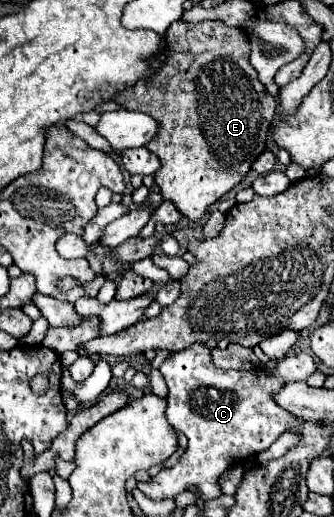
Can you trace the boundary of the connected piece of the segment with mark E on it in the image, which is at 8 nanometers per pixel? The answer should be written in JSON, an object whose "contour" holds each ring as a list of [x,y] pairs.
{"contour":[[[178,20],[168,30],[164,52],[166,60],[150,80],[138,80],[132,88],[114,94],[112,100],[122,108],[144,112],[158,122],[158,134],[150,140],[150,144],[146,144],[146,148],[160,158],[154,182],[164,200],[170,200],[180,214],[198,222],[210,204],[242,182],[252,162],[264,152],[266,136],[274,120],[276,98],[266,92],[256,70],[250,66],[250,42],[240,28],[230,28],[220,20],[206,20],[198,24]]]}

